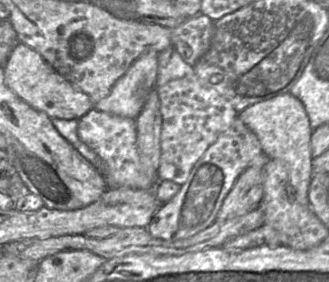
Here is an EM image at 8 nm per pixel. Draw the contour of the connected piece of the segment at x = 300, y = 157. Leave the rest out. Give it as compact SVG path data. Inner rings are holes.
M287 92L248 106L238 113L238 118L257 136L263 153L286 165L297 200L309 202L308 191L313 175L310 147L313 129L303 103Z

